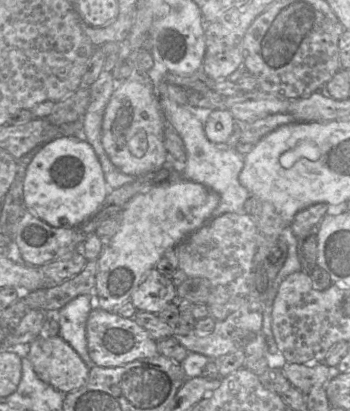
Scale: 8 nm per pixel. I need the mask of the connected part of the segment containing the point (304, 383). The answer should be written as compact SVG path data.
M325 362L319 363L286 363L282 368L291 385L307 395L312 388L326 387L334 374Z

